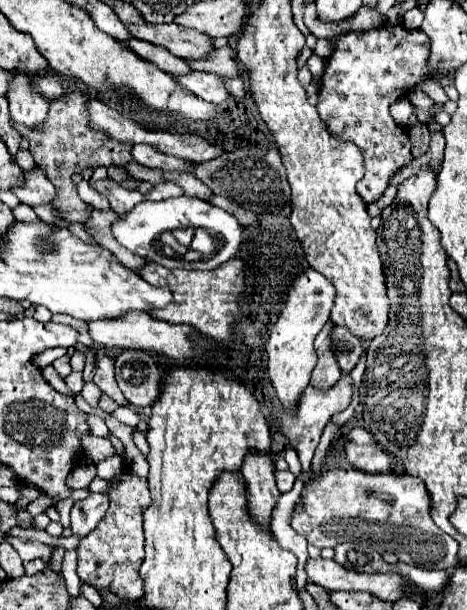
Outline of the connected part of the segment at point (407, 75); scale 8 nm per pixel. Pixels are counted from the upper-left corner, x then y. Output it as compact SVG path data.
M383 24L369 32L347 32L343 36L331 38L331 42L335 44L335 52L327 60L327 68L321 78L317 112L327 128L337 134L337 138L341 136L341 140L355 142L361 148L365 158L365 178L357 184L357 192L367 204L373 204L385 194L391 176L413 160L409 132L391 118L389 106L423 80L435 80L441 88L447 88L451 80L445 72L433 72L433 68L429 68L429 38L423 30L405 30L403 26Z

